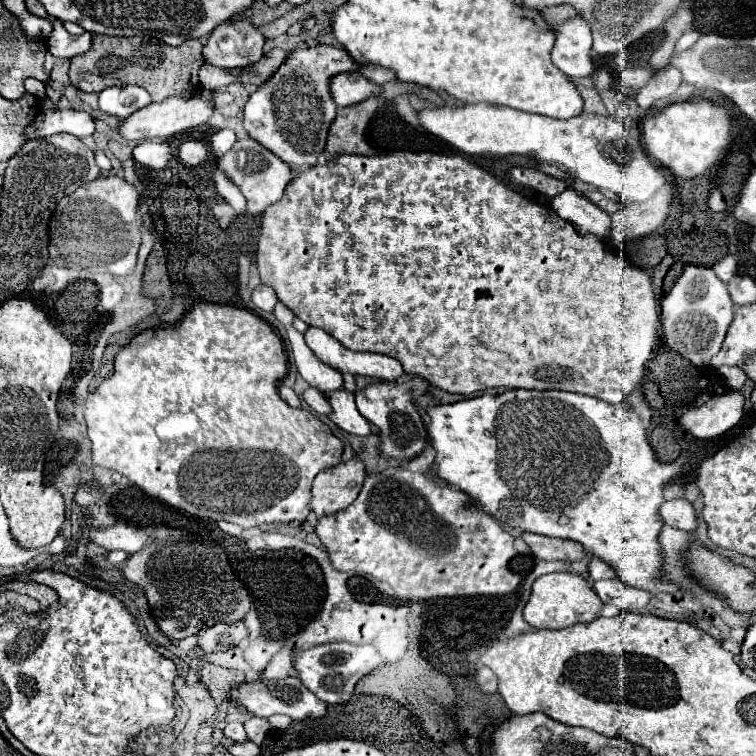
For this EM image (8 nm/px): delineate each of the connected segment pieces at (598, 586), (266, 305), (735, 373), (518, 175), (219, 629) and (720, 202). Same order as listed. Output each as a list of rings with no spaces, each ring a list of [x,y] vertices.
[[[613,577],[607,581],[595,581],[593,587],[603,603],[611,603],[621,611],[639,611],[651,599],[651,595],[647,591],[625,585],[619,577]]]
[[[259,285],[259,287],[253,291],[253,303],[255,303],[259,309],[267,311],[267,313],[273,313],[277,301],[279,301],[279,299],[277,299],[277,295],[273,293],[273,289],[269,289],[269,285]]]
[[[721,367],[719,373],[723,375],[723,379],[727,381],[727,385],[729,385],[731,389],[741,389],[743,383],[747,381],[747,375],[745,375],[743,371],[735,369],[735,367]]]
[[[513,167],[511,169],[511,181],[515,185],[531,187],[531,189],[547,195],[547,197],[555,197],[567,189],[567,183],[563,179],[555,179],[551,175],[545,175],[537,169],[529,169],[529,167]]]
[[[243,621],[233,623],[233,625],[213,625],[209,629],[201,629],[197,633],[199,637],[199,647],[205,653],[211,651],[219,651],[219,649],[229,649],[239,645],[245,637],[247,637],[247,629],[243,625]]]
[[[719,187],[711,189],[711,193],[709,193],[709,207],[711,207],[711,211],[715,211],[715,213],[725,211],[725,197],[723,197],[723,193],[721,193]]]

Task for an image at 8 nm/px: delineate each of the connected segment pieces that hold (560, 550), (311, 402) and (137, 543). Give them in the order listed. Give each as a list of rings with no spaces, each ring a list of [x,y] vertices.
[[[523,533],[521,537],[539,559],[569,563],[569,561],[577,561],[583,557],[583,547],[569,539],[555,539],[555,537],[535,535],[535,533]]]
[[[307,387],[307,391],[303,393],[303,399],[315,413],[319,413],[319,415],[329,415],[331,413],[331,405],[329,405],[327,397],[319,389]]]
[[[119,521],[117,527],[111,527],[111,529],[97,533],[97,543],[109,551],[121,549],[121,551],[131,555],[131,553],[137,553],[139,549],[145,547],[147,535],[141,529],[131,527],[125,521]]]

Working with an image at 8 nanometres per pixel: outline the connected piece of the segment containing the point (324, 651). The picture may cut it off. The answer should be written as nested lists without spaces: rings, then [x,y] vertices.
[[[323,643],[309,647],[307,651],[297,651],[293,659],[293,667],[297,669],[297,677],[301,683],[313,691],[327,705],[339,705],[353,697],[353,689],[357,681],[383,665],[381,655],[371,645],[353,645],[353,643]]]

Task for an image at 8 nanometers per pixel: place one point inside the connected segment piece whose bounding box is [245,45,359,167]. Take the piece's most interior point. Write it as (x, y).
(290, 115)

